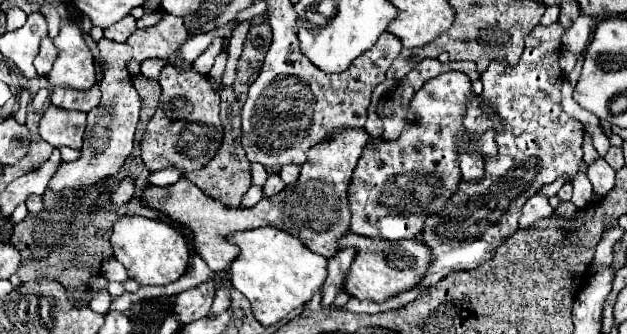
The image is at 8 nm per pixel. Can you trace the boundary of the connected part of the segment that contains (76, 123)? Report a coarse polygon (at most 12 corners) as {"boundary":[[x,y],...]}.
{"boundary":[[49,104],[39,134],[55,148],[79,150],[83,112]]}

